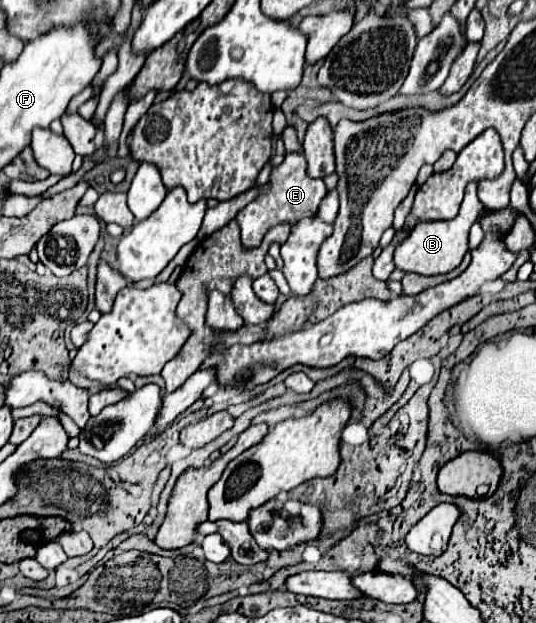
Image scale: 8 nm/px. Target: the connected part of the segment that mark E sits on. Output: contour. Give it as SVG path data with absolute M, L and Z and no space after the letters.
M301 152L285 154L283 164L273 168L273 172L271 172L271 178L269 178L271 190L261 194L253 202L249 202L243 210L237 212L235 220L241 226L243 246L247 246L247 248L259 246L263 236L267 234L267 230L271 230L277 224L297 224L301 218L317 214L319 202L325 198L327 190L325 190L323 180L309 178L305 168L307 168L307 164L305 164L305 156Z

